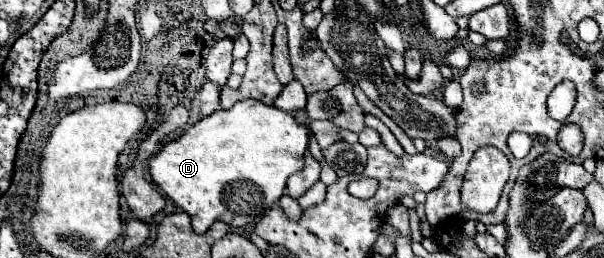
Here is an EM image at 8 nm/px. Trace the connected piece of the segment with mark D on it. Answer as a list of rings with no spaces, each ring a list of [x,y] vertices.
[[[243,100],[229,110],[217,110],[199,120],[179,138],[167,142],[151,160],[149,174],[153,182],[191,216],[191,226],[197,234],[209,230],[215,220],[231,228],[245,228],[255,224],[269,208],[273,208],[285,192],[285,182],[291,174],[303,168],[303,154],[309,146],[309,130],[295,122],[295,118],[275,106],[263,102]]]

